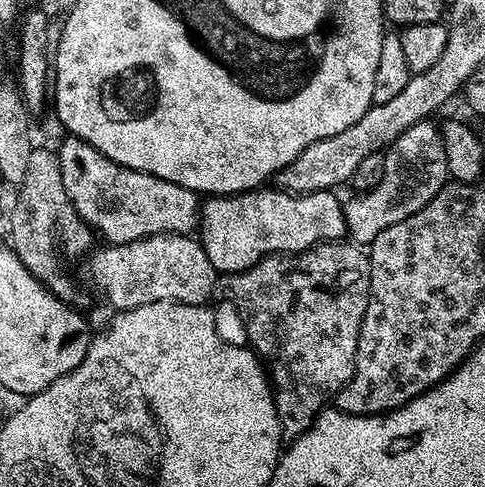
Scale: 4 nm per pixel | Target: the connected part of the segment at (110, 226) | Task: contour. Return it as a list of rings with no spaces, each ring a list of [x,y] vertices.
[[[68,135],[63,139],[55,152],[61,163],[66,194],[81,219],[99,236],[101,233],[108,245],[125,245],[163,233],[188,235],[197,228],[202,201],[194,191],[122,167],[77,137]]]

